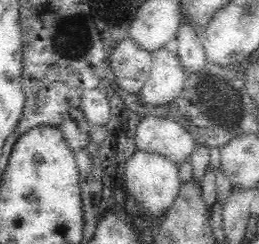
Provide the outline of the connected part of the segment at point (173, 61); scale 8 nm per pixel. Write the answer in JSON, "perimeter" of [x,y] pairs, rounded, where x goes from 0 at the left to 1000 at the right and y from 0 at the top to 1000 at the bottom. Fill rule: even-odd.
{"perimeter":[[[637,189],[587,213],[591,262],[571,328],[533,373],[541,410],[579,434],[625,434],[683,402],[710,361],[722,291],[695,262],[683,213]]]}

